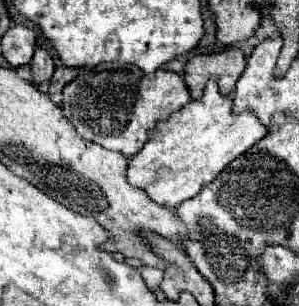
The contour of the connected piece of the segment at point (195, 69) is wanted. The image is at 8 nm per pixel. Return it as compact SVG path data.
M230 48L210 56L194 56L184 68L184 80L192 98L200 98L204 84L210 80L218 82L222 94L234 90L236 80L246 68L246 56L240 48Z

